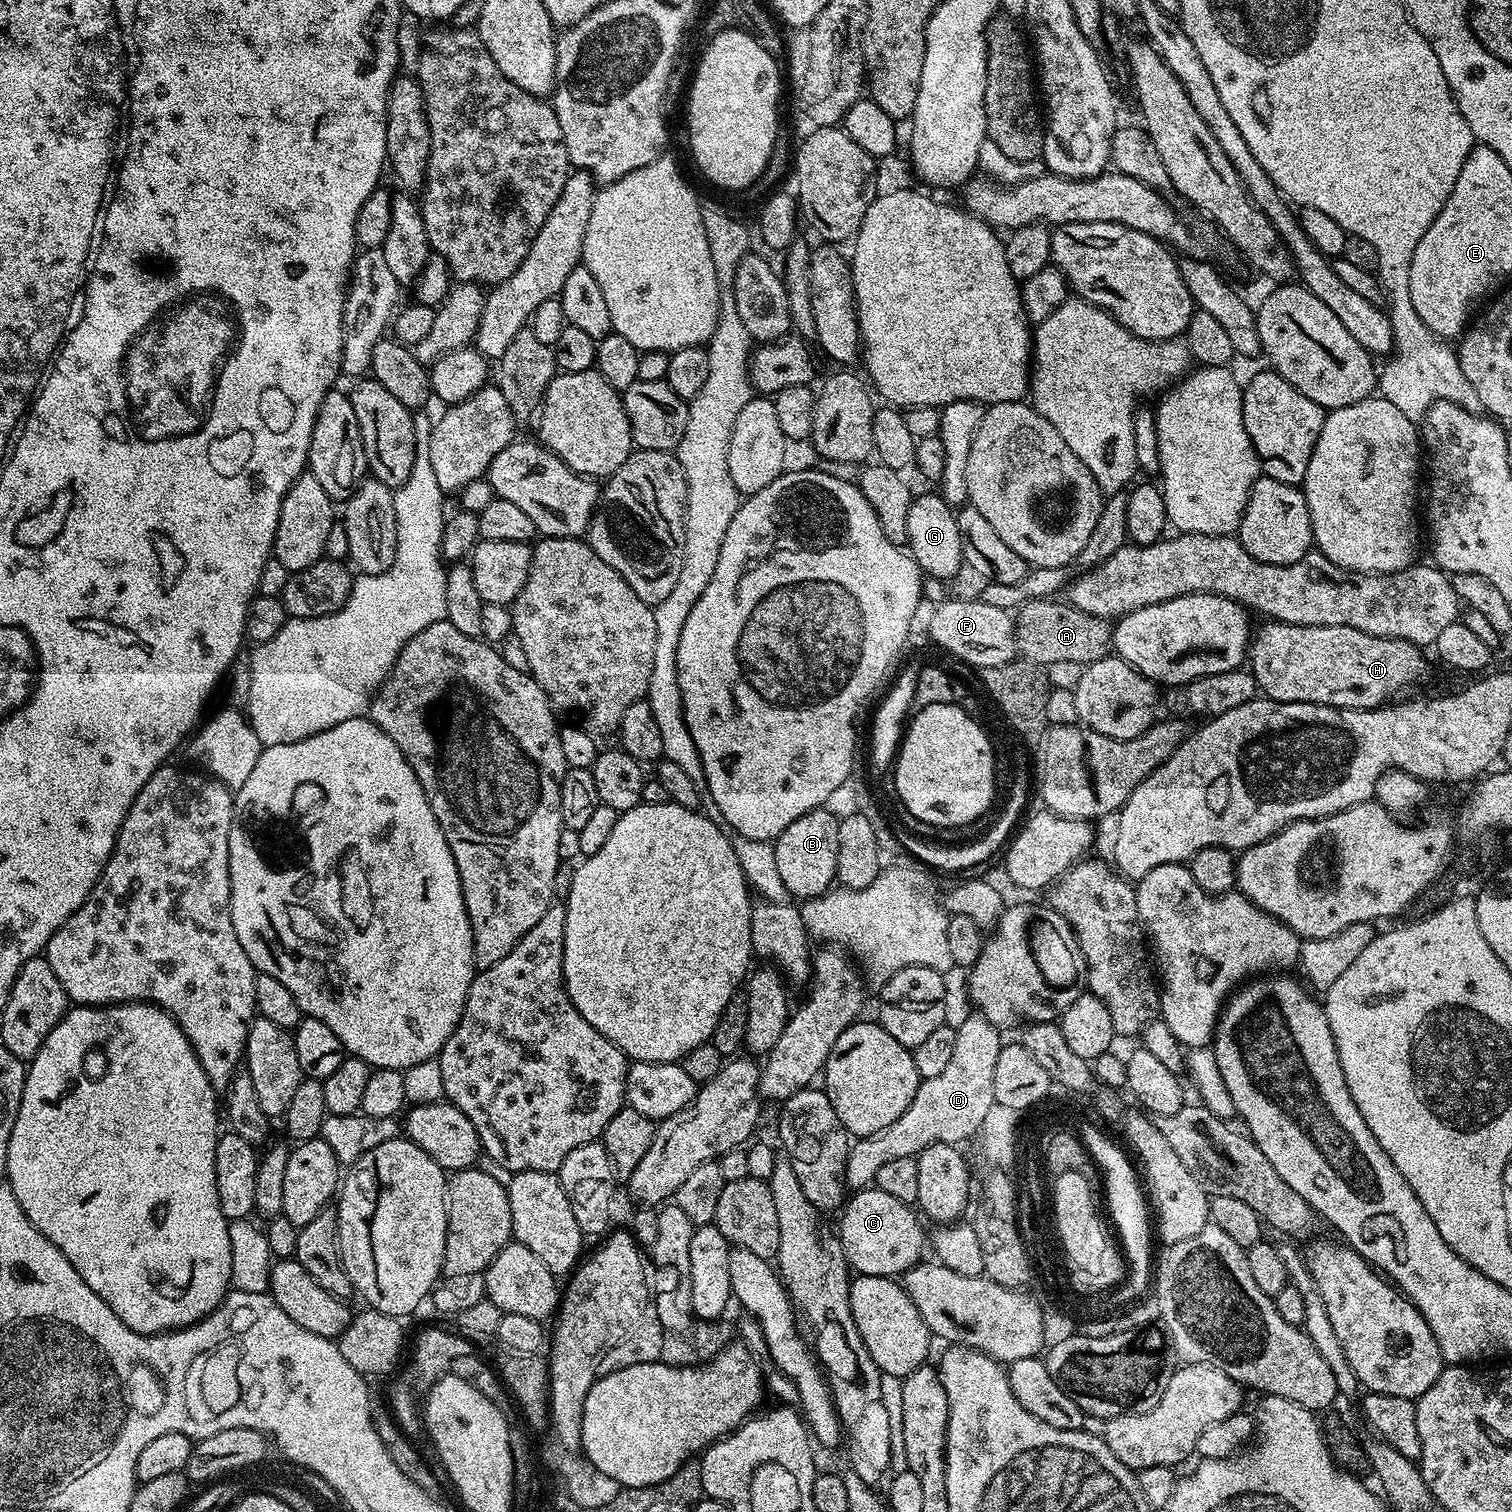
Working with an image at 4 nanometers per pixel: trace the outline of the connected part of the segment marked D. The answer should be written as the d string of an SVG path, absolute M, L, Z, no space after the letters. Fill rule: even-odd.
M980 1014L968 1016L956 1028L956 1041L954 1042L954 1054L950 1058L943 1074L938 1078L921 1080L910 1106L898 1118L898 1122L890 1122L886 1130L878 1130L878 1134L861 1136L848 1149L848 1161L846 1162L846 1180L849 1189L859 1190L867 1188L873 1183L878 1174L878 1169L886 1162L894 1158L915 1157L926 1146L935 1144L963 1145L970 1138L973 1129L979 1129L986 1119L994 1098L994 1065L998 1063L998 1054L1002 1047L1001 1029L984 1019Z

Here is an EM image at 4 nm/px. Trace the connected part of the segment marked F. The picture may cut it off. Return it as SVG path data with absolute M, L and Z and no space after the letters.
M979 598L948 600L938 605L928 620L928 632L938 647L980 670L1004 665L1016 654L1015 621L1011 613L1005 608L990 606Z

